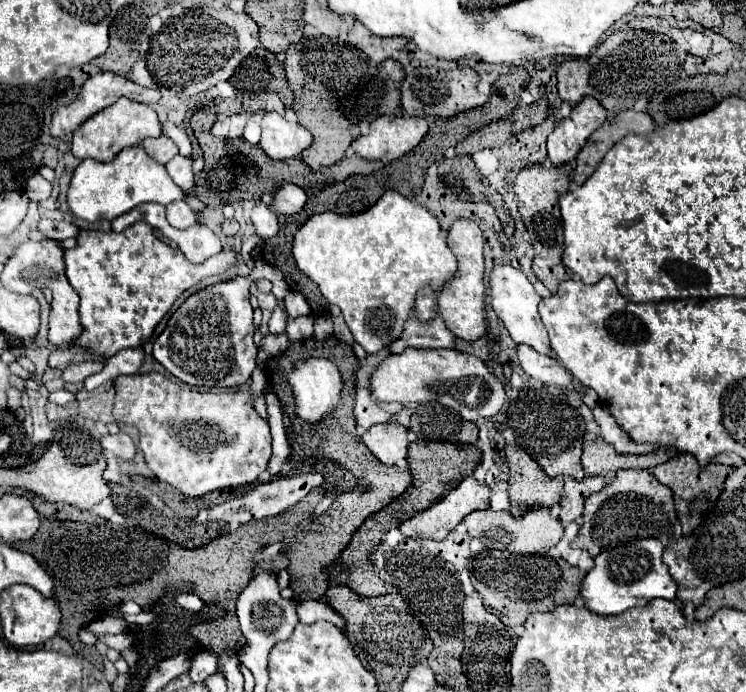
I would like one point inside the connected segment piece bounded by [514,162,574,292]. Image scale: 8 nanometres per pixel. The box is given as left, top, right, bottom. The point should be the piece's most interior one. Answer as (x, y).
(538, 188)

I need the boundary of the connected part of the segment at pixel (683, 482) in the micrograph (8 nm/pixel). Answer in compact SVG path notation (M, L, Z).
M678 454L674 458L670 458L664 464L658 464L654 468L654 476L672 488L674 492L674 504L676 504L676 512L678 512L678 520L682 522L682 530L686 536L692 534L692 530L696 530L702 520L714 510L718 496L724 490L724 482L730 474L730 466L724 464L708 464L706 468L696 466L696 460L690 454Z

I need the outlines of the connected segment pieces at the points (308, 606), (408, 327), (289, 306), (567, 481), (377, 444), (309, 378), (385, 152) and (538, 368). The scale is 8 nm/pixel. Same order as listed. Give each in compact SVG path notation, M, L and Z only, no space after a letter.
M308 600L308 602L298 602L298 618L302 624L314 624L320 620L332 622L338 630L346 632L346 620L334 612L328 604L320 602L320 600Z
M438 316L428 324L410 318L404 324L402 336L388 346L390 354L398 354L404 348L450 348L456 350L456 336L446 328L444 320Z
M290 292L284 298L284 304L286 304L286 310L288 310L290 316L306 316L306 314L310 314L310 306L308 306L306 298L300 292Z
M590 476L582 482L574 478L564 478L564 492L560 498L560 520L562 522L574 522L582 516L582 504L586 496L602 490L606 480L602 476Z
M394 422L376 424L368 432L362 434L364 446L382 462L382 464L396 464L396 460L406 458L408 440L406 440L406 428Z
M306 358L292 364L292 370L288 374L288 384L292 388L296 416L306 424L320 422L326 414L330 414L336 404L340 402L340 392L344 386L344 380L340 376L340 370L334 366L334 362L326 358Z
M378 116L366 136L358 136L352 148L366 160L392 162L410 152L428 132L426 118L414 116Z
M518 344L516 346L518 352L518 360L520 360L520 368L530 376L530 378L538 378L546 384L556 384L556 386L564 386L570 392L574 392L572 386L572 378L568 376L568 372L556 364L552 358L536 352L532 346L528 344Z

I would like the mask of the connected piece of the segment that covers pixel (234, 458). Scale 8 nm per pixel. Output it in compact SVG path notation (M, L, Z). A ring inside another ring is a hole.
M160 372L118 376L114 380L116 402L114 402L114 420L118 424L136 426L140 432L140 450L148 468L160 482L166 482L180 490L186 496L202 496L214 490L232 488L240 484L256 482L258 474L266 470L266 464L272 456L272 440L268 422L262 420L254 410L254 398L260 392L236 390L236 392L194 392L184 390Z

